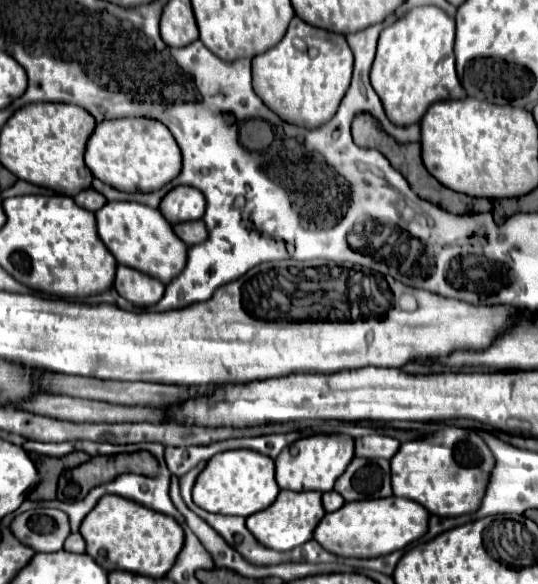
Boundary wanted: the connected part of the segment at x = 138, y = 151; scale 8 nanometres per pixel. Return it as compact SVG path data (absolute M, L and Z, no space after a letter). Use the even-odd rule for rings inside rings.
M145 117L111 119L111 121L101 121L95 127L87 143L85 163L97 179L119 191L149 193L161 189L179 175L181 151L173 135L159 121Z

